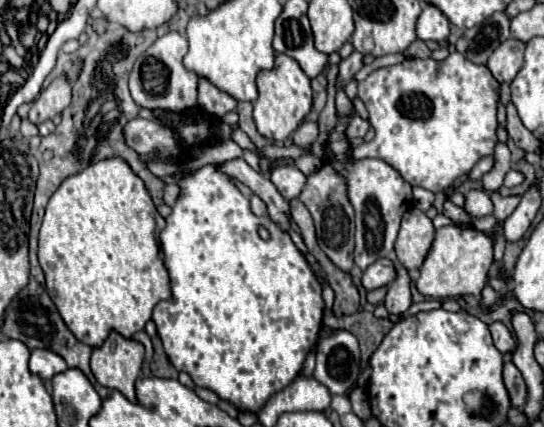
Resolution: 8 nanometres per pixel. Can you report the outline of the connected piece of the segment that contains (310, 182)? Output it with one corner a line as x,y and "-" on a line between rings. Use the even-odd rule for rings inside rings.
325,162
323,168
311,176
307,176
307,184
299,194
299,200
309,208
315,228
317,228
317,242
319,248
329,256
329,260
341,268
343,272
351,272
353,268
353,206
345,194
345,180

